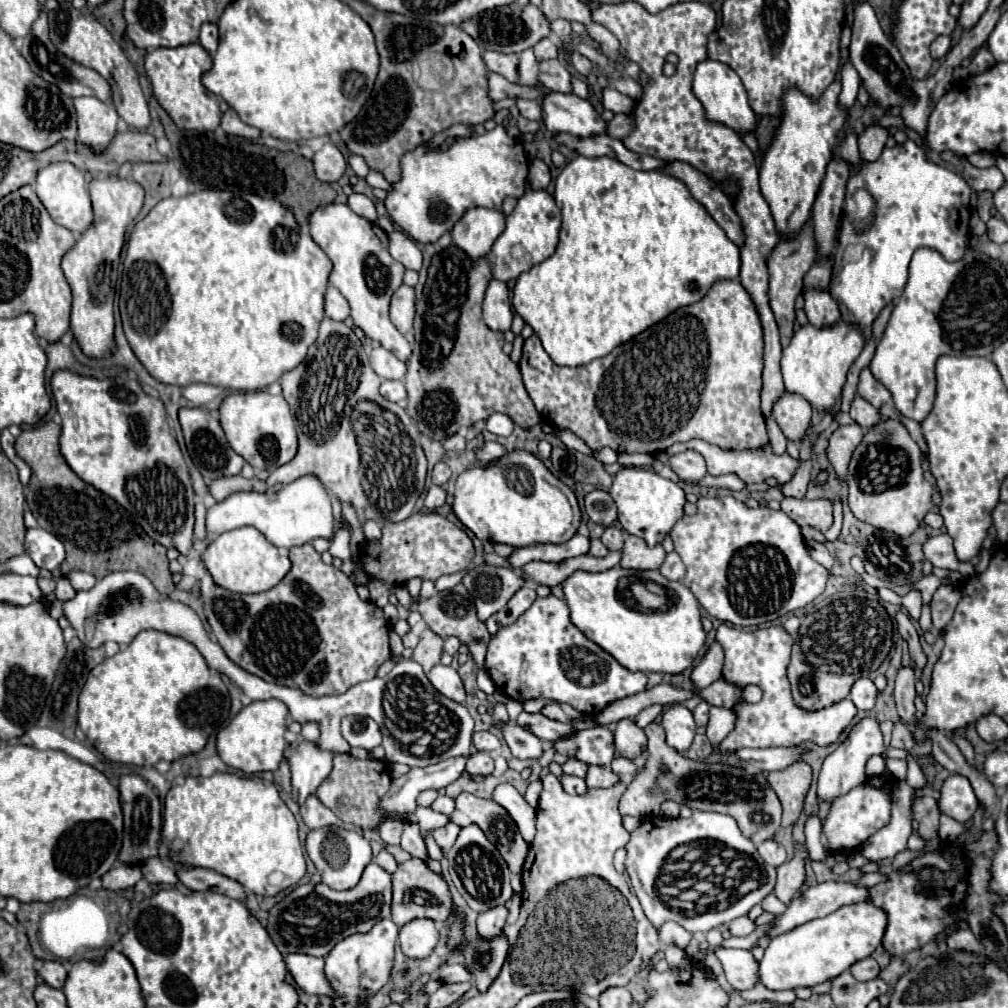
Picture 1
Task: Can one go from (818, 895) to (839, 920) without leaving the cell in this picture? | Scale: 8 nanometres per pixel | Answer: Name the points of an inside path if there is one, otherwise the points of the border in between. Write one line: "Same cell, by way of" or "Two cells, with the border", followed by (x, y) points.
Two cells, with the border (806, 923), (814, 919), (826, 917), (826, 915), (830, 915), (830, 913), (837, 911), (840, 907), (861, 903)

